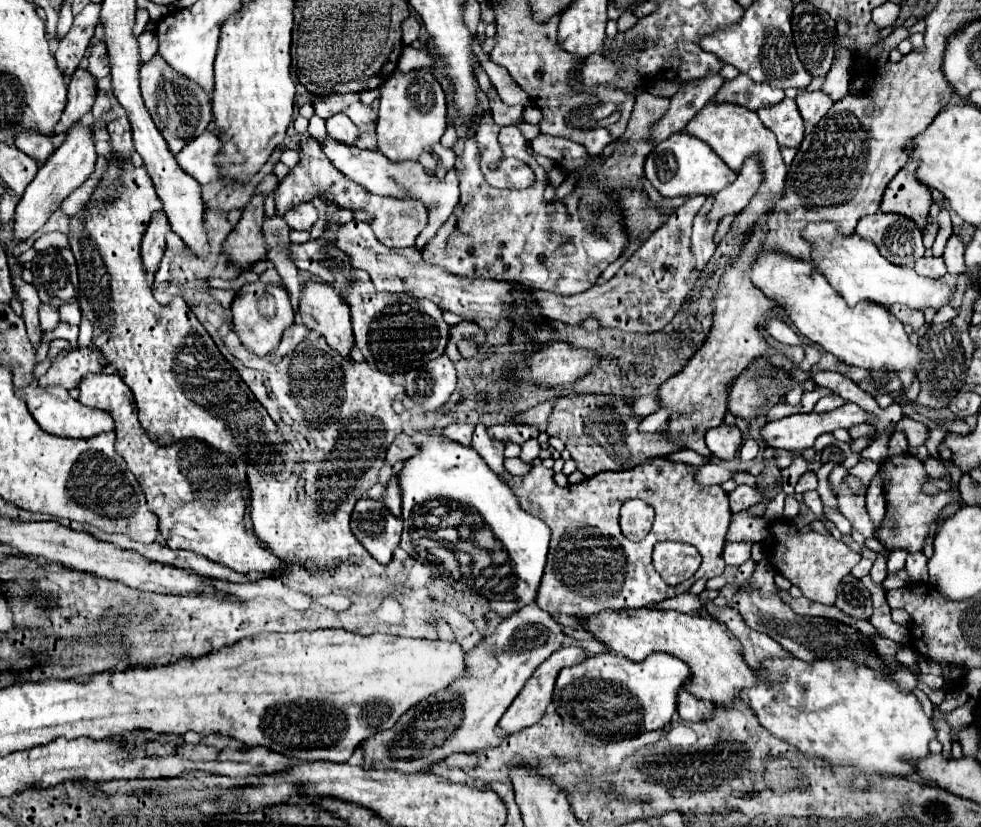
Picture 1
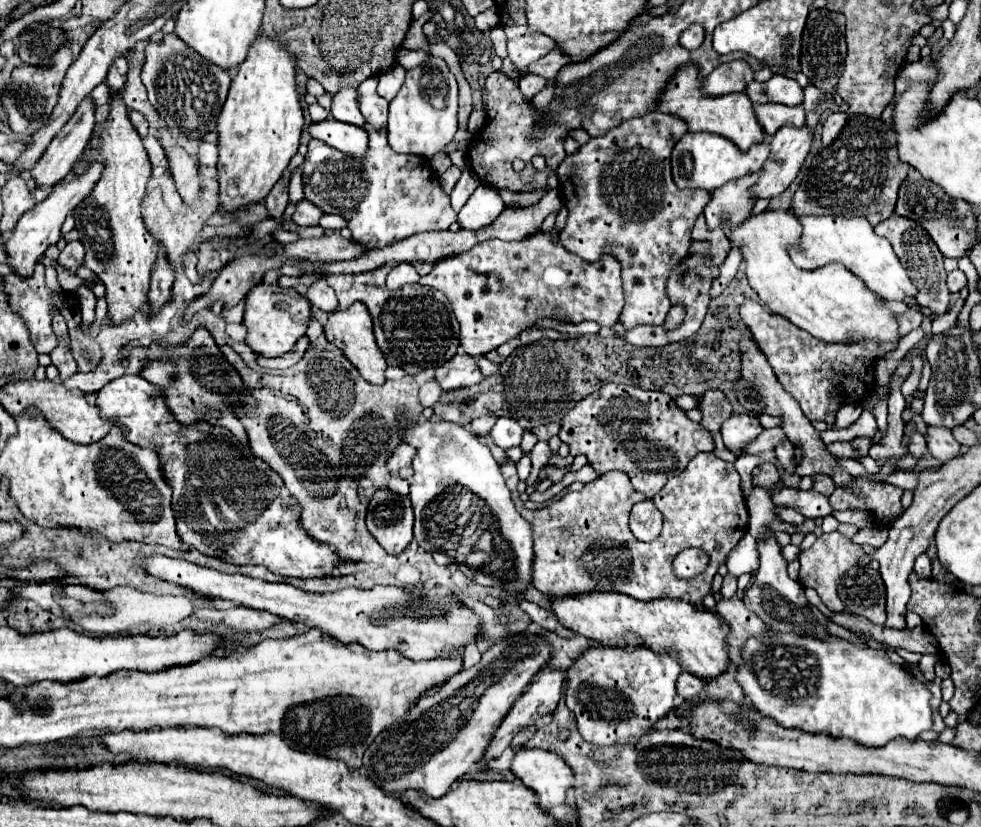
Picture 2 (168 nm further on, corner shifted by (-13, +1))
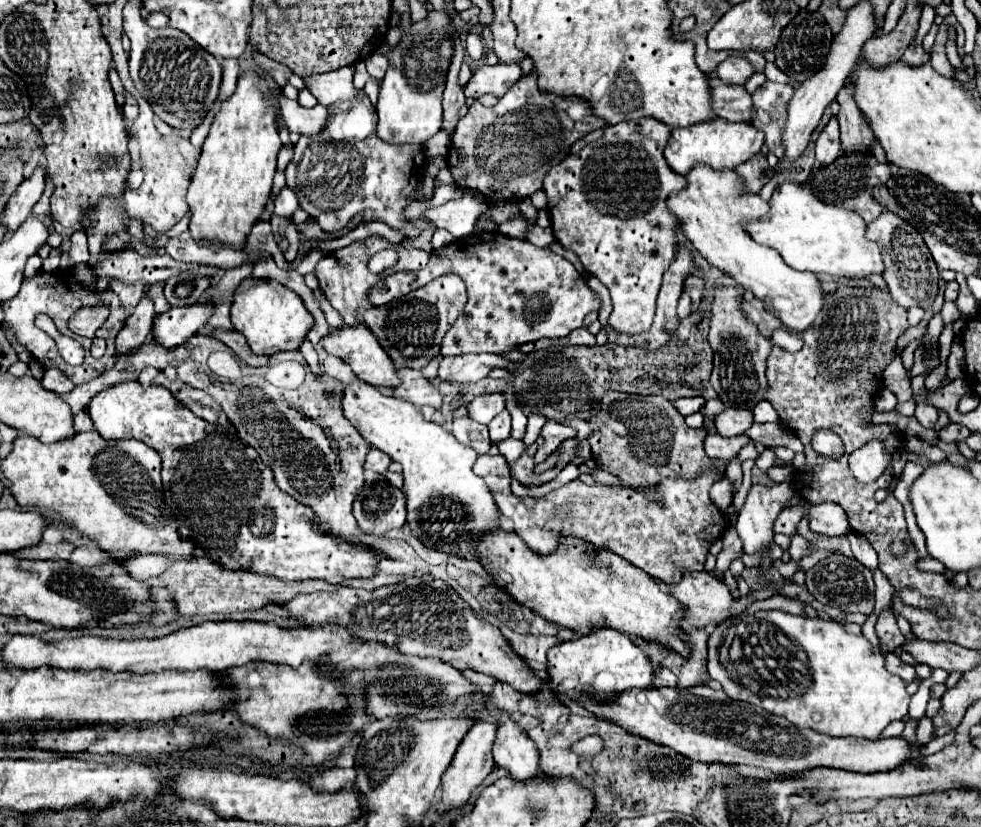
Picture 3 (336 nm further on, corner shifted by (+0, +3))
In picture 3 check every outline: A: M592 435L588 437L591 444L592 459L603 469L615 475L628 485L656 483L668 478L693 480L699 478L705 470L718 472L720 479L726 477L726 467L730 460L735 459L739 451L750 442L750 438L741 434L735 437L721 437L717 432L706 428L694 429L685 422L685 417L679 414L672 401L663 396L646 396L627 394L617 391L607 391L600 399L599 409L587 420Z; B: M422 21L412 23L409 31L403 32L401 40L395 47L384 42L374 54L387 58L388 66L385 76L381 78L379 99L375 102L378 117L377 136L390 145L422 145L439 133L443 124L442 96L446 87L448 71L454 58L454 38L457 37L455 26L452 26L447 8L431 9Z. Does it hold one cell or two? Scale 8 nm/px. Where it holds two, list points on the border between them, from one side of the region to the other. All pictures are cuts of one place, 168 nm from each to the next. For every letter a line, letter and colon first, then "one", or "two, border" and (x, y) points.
A: two, border (707, 431), (702, 438), (703, 450), (713, 459), (729, 460)
B: one

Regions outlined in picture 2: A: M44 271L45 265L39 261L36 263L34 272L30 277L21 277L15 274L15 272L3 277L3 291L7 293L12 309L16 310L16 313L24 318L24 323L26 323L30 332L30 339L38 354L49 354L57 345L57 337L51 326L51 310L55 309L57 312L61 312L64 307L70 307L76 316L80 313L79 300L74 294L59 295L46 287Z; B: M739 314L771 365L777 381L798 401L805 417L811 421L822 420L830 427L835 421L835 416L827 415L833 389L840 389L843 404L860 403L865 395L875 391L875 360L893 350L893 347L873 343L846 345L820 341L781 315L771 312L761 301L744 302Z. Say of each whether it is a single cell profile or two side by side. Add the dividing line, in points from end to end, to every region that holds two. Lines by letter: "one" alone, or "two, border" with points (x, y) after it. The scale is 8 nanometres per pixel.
A: one
B: one

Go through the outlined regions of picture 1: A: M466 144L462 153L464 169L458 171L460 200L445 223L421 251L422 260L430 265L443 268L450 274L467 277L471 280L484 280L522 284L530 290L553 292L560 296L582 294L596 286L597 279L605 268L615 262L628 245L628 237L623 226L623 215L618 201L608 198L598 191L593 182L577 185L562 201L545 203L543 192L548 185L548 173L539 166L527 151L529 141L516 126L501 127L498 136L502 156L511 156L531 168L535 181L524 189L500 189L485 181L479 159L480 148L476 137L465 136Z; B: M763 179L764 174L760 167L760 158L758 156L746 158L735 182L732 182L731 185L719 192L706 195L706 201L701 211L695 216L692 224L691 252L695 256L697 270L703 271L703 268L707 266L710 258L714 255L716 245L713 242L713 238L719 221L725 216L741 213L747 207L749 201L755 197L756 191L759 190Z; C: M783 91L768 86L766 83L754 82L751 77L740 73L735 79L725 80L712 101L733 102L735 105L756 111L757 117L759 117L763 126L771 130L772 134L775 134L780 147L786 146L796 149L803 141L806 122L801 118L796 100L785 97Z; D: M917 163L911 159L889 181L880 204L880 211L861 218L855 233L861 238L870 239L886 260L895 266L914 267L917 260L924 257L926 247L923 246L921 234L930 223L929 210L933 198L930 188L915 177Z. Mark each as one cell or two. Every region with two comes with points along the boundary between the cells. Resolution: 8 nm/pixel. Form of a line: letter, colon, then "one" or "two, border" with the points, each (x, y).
A: one
B: two, border (715, 193), (707, 216), (718, 221)
C: two, border (786, 97), (772, 105), (760, 107), (756, 111)
D: two, border (879, 211), (905, 215), (922, 230)

